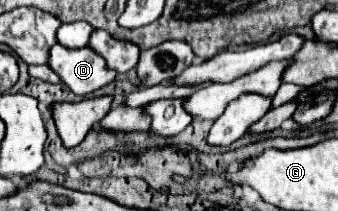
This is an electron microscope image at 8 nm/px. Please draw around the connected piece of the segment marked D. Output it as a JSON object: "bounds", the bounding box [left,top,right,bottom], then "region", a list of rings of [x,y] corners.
{"bounds":[49,44,117,96],"region":[[[57,44],[49,52],[49,66],[71,88],[71,92],[81,96],[111,84],[117,76],[117,72],[89,46],[71,50]]]}

